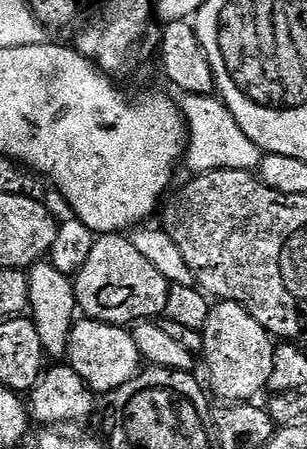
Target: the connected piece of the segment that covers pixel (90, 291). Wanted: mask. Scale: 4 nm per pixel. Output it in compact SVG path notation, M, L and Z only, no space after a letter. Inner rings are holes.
M124 233L100 235L95 248L91 248L87 264L83 264L75 276L80 313L95 322L109 322L113 326L123 327L164 315L169 303L170 285L163 272L158 272L155 264L151 264L151 260L135 252L135 244Z

